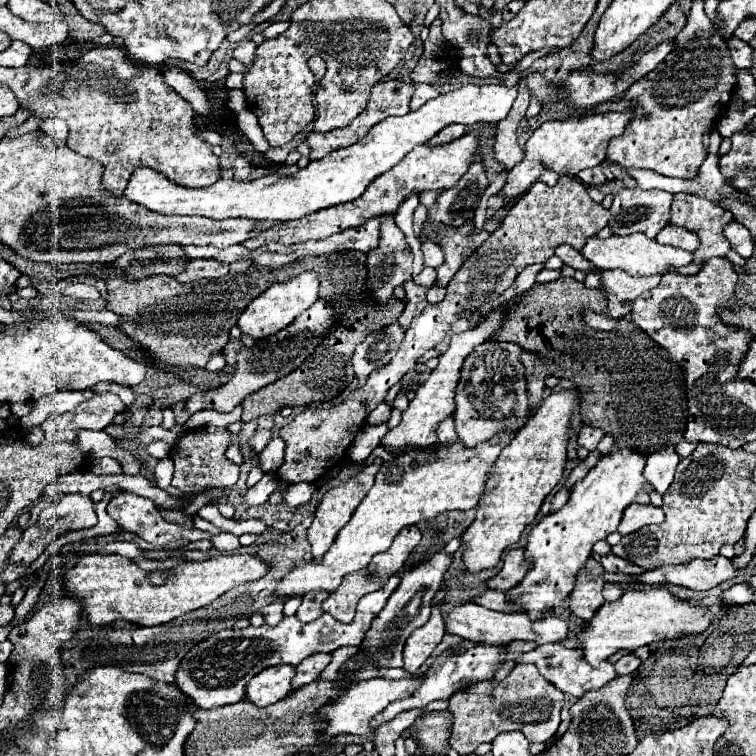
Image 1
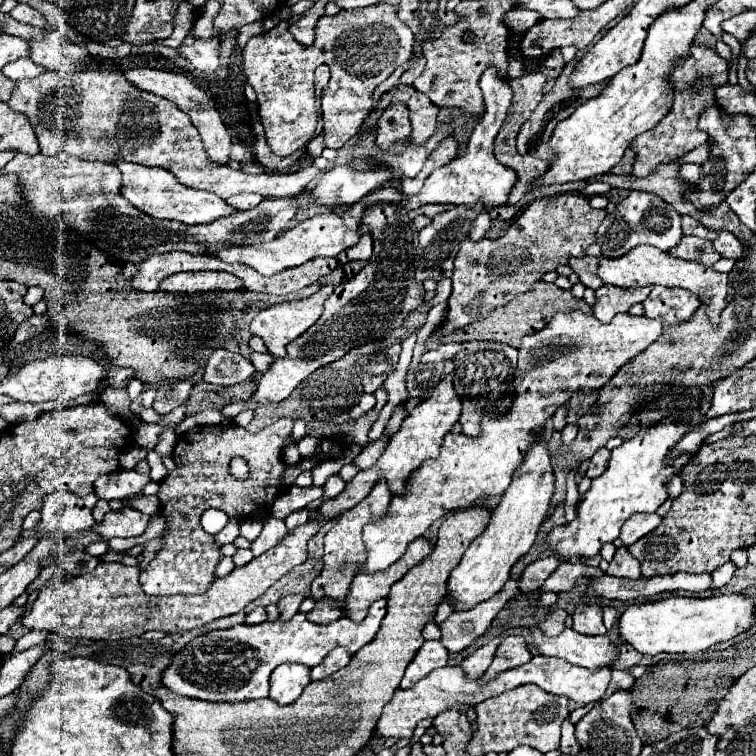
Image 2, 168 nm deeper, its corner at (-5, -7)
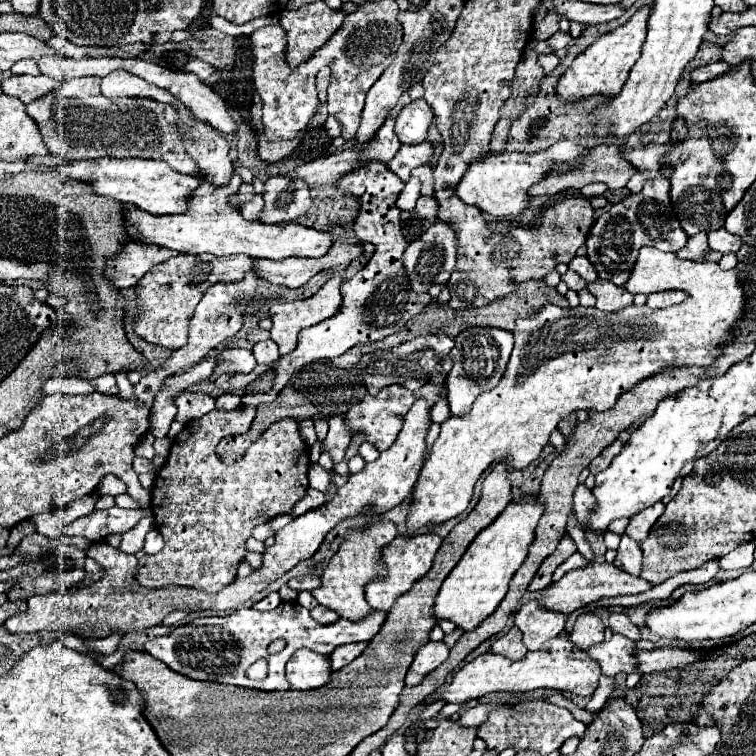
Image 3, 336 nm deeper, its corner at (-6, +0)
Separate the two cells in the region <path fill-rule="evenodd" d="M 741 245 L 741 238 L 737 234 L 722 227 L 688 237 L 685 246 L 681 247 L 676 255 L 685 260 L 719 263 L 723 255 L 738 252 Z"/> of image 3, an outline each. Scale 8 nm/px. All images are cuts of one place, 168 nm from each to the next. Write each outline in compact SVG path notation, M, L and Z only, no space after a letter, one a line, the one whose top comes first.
M722 227L709 231L708 245L711 250L727 255L738 252L742 241L737 234L733 234L725 229L725 227Z
M699 232L688 237L685 246L676 252L677 257L685 260L719 263L724 254L711 250L708 245L708 233Z

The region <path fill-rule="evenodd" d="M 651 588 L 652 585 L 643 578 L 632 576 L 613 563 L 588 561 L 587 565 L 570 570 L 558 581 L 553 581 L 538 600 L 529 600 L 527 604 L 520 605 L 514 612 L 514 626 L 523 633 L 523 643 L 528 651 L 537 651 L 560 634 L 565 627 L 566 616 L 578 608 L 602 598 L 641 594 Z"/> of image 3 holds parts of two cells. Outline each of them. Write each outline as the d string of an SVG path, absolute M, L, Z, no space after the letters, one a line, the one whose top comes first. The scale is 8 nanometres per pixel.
M588 561L587 565L570 570L558 581L553 581L538 599L545 608L569 615L578 608L585 607L585 605L597 602L602 598L641 594L651 588L652 585L643 578L632 576L614 566L613 563Z
M539 599L520 605L514 615L514 626L523 633L523 643L528 651L540 650L547 641L556 638L564 629L567 616L545 608Z

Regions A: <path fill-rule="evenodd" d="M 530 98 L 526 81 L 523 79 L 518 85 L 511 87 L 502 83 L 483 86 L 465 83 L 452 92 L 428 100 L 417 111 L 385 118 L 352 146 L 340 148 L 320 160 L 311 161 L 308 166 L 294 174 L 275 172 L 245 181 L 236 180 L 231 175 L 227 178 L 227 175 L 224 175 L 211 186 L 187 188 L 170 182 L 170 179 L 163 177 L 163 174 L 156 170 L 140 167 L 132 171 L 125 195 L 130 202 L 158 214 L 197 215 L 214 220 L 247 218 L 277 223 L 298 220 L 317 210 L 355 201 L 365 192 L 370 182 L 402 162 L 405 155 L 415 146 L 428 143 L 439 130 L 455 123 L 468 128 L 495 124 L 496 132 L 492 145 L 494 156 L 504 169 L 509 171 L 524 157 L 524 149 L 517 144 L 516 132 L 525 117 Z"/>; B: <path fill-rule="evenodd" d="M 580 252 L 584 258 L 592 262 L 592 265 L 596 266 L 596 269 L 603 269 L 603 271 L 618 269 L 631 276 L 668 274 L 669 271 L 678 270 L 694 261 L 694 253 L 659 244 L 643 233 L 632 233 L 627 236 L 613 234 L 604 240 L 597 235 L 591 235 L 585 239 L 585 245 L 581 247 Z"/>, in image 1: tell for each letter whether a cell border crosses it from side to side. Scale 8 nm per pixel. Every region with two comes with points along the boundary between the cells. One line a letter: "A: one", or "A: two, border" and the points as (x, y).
A: two, border (518, 85), (518, 93), (510, 109), (496, 125)
B: one

